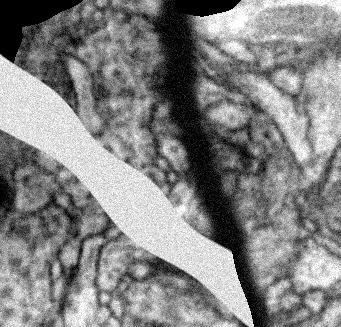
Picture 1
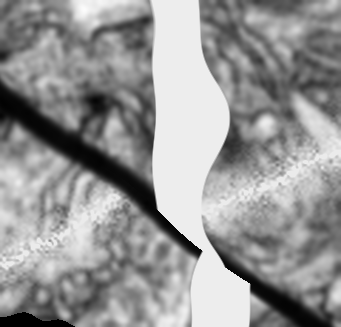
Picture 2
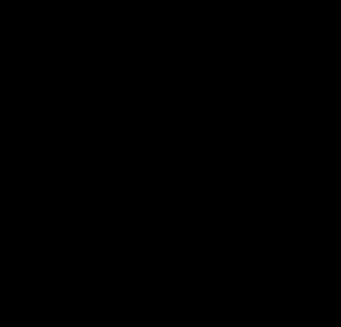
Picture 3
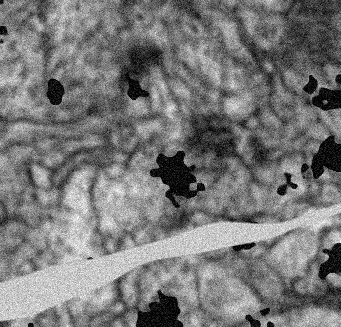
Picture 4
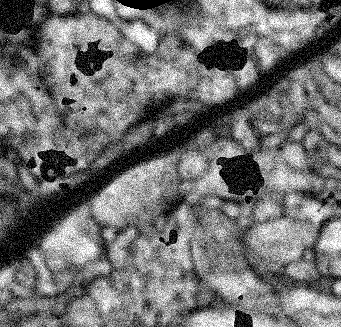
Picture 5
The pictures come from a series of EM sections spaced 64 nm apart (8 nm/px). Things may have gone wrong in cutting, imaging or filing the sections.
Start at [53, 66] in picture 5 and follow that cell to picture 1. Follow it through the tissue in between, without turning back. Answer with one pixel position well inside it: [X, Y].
[122, 62]

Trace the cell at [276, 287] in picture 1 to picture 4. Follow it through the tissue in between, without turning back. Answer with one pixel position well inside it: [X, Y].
[313, 286]

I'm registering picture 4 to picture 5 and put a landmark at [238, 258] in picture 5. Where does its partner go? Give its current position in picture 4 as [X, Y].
[245, 286]

